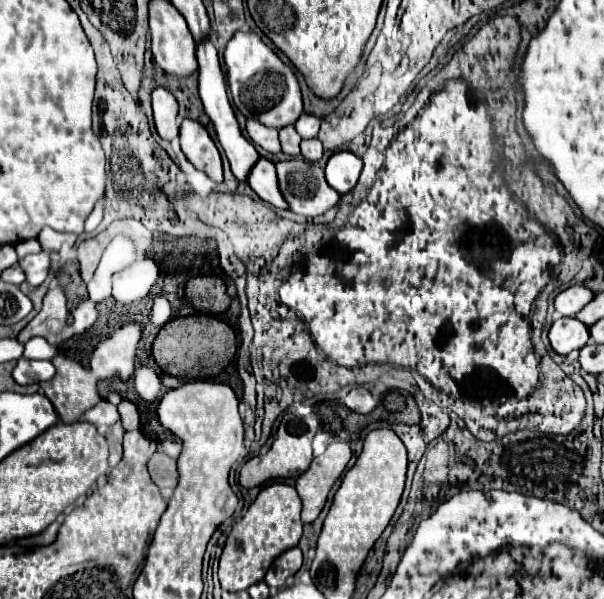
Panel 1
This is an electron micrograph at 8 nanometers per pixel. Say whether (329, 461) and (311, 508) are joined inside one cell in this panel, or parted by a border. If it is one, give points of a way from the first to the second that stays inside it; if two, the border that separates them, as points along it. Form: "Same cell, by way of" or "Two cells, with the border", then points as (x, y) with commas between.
Same cell, by way of (323, 485)

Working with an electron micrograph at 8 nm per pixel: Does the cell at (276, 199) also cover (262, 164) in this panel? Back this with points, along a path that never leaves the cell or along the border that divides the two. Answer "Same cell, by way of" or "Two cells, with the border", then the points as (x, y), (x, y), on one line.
Same cell, by way of (258, 173)

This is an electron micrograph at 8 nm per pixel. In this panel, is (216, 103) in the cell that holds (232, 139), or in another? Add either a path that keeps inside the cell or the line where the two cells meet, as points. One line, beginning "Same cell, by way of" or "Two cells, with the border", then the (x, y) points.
Same cell, by way of (219, 120)

